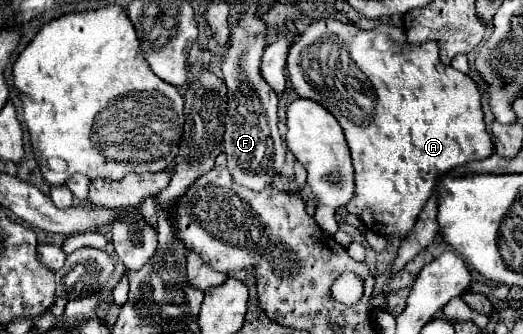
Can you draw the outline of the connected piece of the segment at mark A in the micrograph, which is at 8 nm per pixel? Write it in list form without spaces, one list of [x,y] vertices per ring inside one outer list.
[[[316,20],[304,30],[304,34],[300,34],[300,40],[290,48],[290,52],[288,52],[288,72],[290,72],[290,82],[292,82],[294,92],[300,98],[310,98],[310,100],[318,102],[320,106],[324,106],[330,114],[336,116],[336,120],[340,122],[340,126],[344,130],[344,136],[346,136],[350,152],[352,152],[354,174],[356,174],[356,178],[354,178],[356,180],[356,196],[352,198],[352,202],[348,202],[346,210],[350,214],[356,214],[366,224],[368,230],[372,230],[372,232],[376,232],[380,236],[404,238],[412,230],[414,222],[418,220],[418,214],[424,208],[424,202],[430,198],[436,178],[440,174],[450,172],[450,170],[454,170],[458,166],[464,166],[468,162],[488,158],[494,152],[494,144],[490,140],[490,134],[484,128],[482,96],[480,96],[480,90],[478,90],[476,82],[468,74],[462,74],[462,72],[454,70],[452,66],[442,64],[440,58],[438,58],[438,44],[434,40],[426,42],[426,44],[410,46],[410,44],[407,44],[403,28],[395,27],[394,29],[398,29],[398,31],[392,31],[392,28],[394,26],[385,24],[366,32],[366,30],[360,30],[360,28],[352,26],[352,24],[342,24],[338,20]]]

